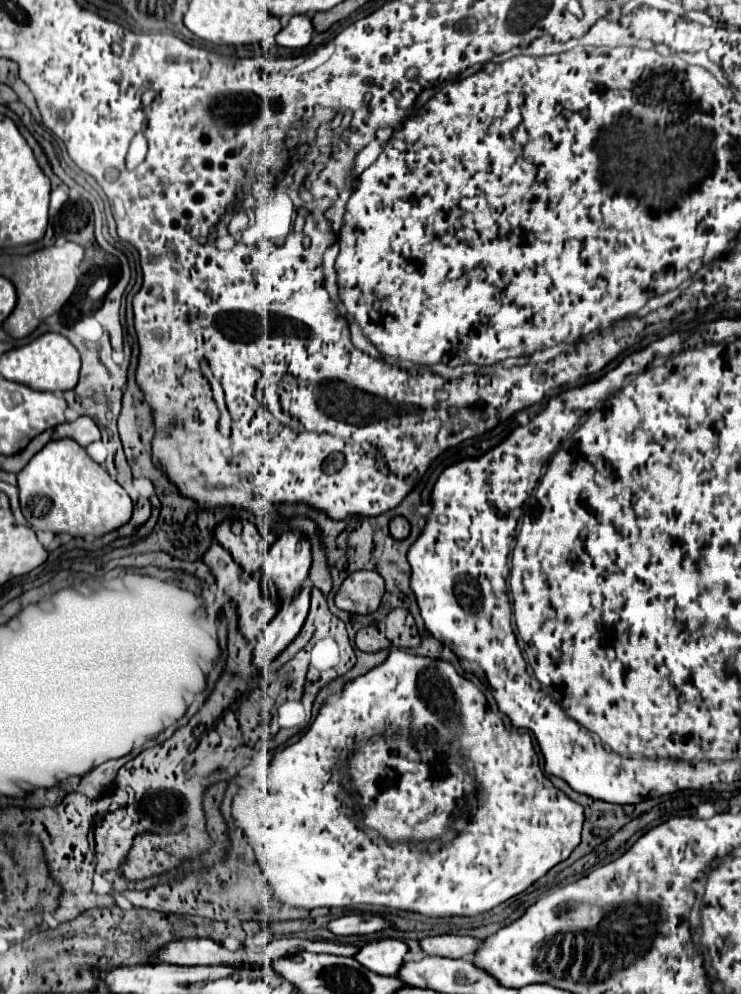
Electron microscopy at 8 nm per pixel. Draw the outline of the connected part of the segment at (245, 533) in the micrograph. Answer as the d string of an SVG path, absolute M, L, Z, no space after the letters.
M244 520L240 534L234 534L232 524L224 522L216 530L216 540L232 554L234 562L238 562L238 566L242 566L244 572L248 574L262 572L268 546L252 522Z

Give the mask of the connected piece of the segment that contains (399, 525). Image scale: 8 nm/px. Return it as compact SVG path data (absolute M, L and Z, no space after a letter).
M402 516L394 518L394 520L390 522L390 534L392 534L394 540L404 540L404 538L408 538L408 534L410 534L410 524L408 524L408 520L402 518Z

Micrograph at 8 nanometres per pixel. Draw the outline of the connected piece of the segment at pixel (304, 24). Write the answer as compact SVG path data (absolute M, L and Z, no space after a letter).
M304 14L292 16L288 26L278 32L276 42L286 48L304 48L304 46L308 46L312 32L314 32L314 28L312 28L310 16L304 16Z

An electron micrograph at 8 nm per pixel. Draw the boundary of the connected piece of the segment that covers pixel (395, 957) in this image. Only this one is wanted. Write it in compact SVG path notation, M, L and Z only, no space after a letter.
M378 940L366 944L354 958L368 970L384 974L384 976L394 976L402 968L404 956L408 954L408 946L402 940Z

